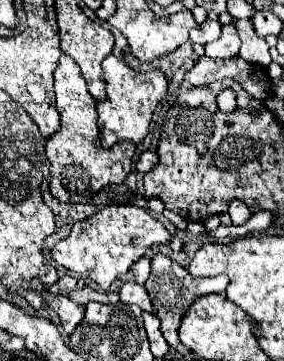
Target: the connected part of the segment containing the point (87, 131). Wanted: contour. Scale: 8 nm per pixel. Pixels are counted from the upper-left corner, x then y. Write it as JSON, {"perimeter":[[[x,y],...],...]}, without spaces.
{"perimeter":[[[68,55],[60,57],[60,63],[54,71],[54,93],[56,93],[56,109],[60,111],[62,127],[46,141],[46,155],[52,163],[50,191],[60,201],[86,203],[106,185],[122,183],[126,179],[126,175],[130,173],[130,163],[136,151],[136,143],[120,141],[112,149],[102,149],[98,133],[96,101],[88,93],[86,81],[78,65]]]}

